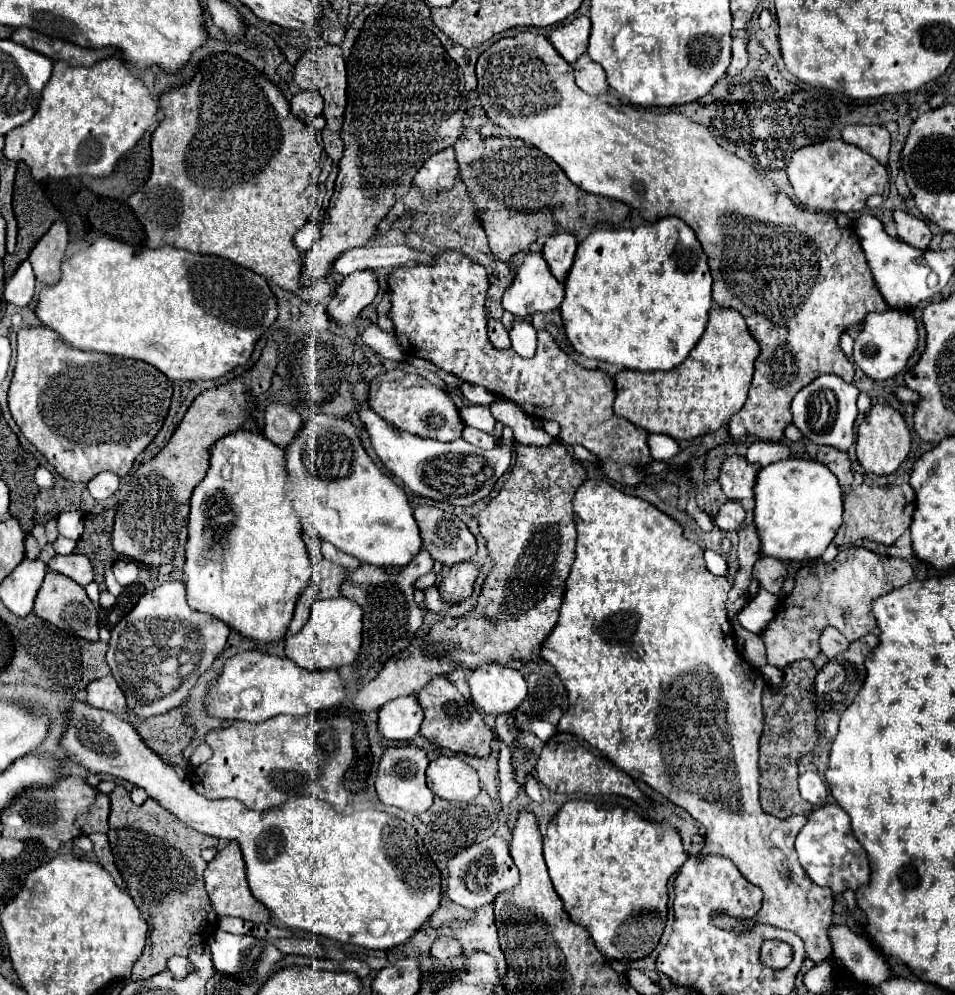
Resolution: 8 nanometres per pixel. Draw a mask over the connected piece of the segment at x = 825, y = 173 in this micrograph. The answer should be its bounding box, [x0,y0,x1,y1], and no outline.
[788,141,888,213]

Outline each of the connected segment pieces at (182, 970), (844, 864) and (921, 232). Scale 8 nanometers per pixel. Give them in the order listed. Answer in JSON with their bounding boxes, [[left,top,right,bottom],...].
[[168,957,192,979],[796,803,870,893],[894,211,932,249]]

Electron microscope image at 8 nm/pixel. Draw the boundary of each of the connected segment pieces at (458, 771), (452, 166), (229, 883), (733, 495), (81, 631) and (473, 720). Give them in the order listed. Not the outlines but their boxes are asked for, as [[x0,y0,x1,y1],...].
[[428,755,480,801],[414,147,458,199],[204,841,270,923],[720,455,760,501],[34,571,99,641],[418,677,494,757]]

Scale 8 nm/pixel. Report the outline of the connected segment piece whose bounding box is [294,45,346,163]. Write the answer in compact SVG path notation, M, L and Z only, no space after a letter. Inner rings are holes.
M326 45L322 49L304 53L300 57L300 61L296 63L294 83L300 89L314 91L324 99L326 127L324 127L324 133L322 133L322 137L324 137L322 141L324 141L326 153L334 159L334 163L338 163L340 157L342 157L342 149L344 149L344 143L340 139L340 129L342 129L342 115L344 115L344 107L346 107L346 63L344 63L344 57L342 57L342 49L338 45Z

